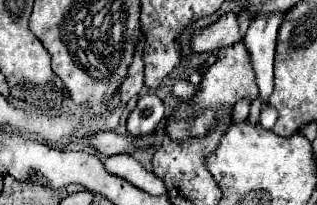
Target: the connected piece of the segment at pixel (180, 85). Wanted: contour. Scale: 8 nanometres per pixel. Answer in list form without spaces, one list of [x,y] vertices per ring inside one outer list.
[[[178,81],[178,83],[174,83],[174,87],[172,87],[172,95],[174,95],[176,99],[182,99],[182,101],[186,101],[188,97],[192,97],[194,91],[196,91],[196,87],[192,87],[190,81]]]

